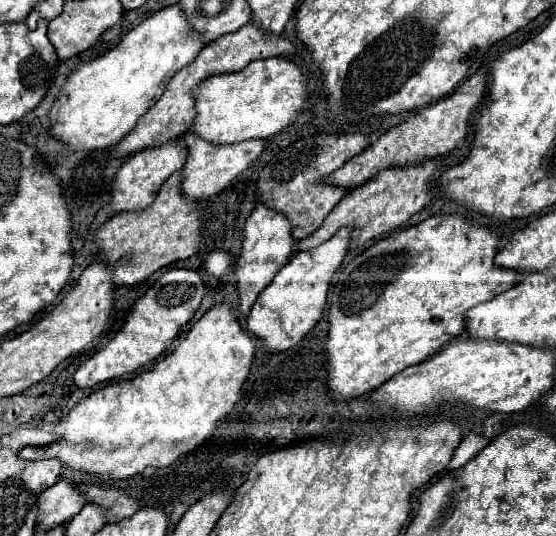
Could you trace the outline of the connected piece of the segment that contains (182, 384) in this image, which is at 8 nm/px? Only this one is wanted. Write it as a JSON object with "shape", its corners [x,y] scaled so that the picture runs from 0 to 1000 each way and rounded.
{"shape":[[[396,565],[378,573],[356,595],[342,618],[327,629],[324,644],[281,677],[266,696],[252,696],[241,707],[216,707],[194,722],[183,722],[147,744],[122,774],[115,774],[97,804],[104,823],[79,834],[43,834],[36,853],[68,860],[83,853],[104,853],[112,864],[133,875],[173,882],[183,894],[230,894],[245,882],[255,882],[266,868],[299,871],[317,860],[324,849],[349,841],[385,797],[410,778],[421,756],[432,744],[435,718],[453,688],[460,644],[453,629],[432,610],[421,591],[414,565]]]}

